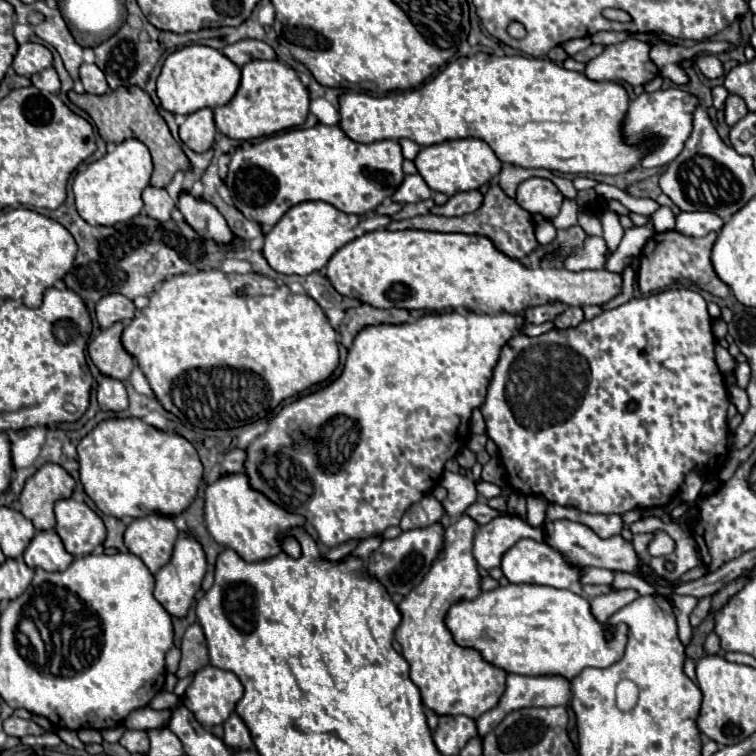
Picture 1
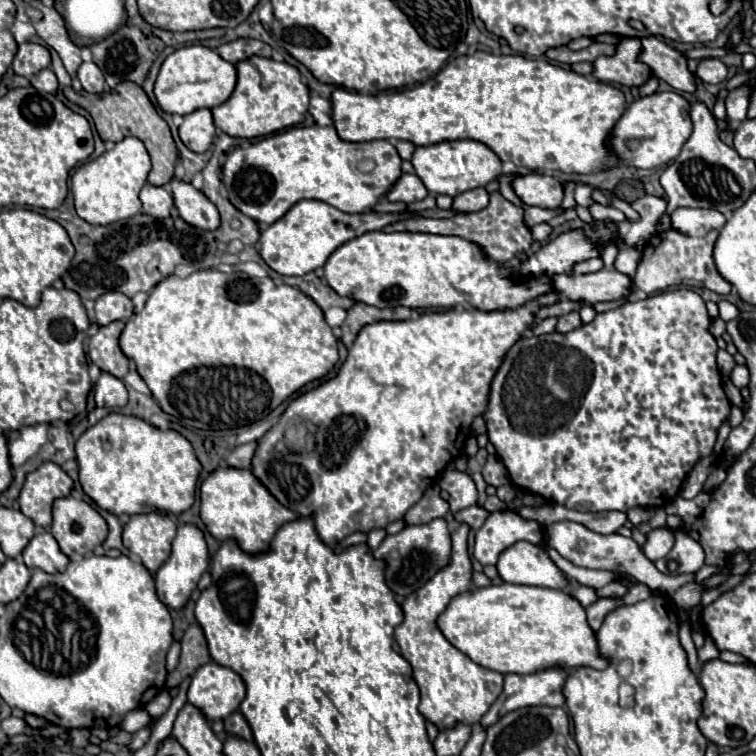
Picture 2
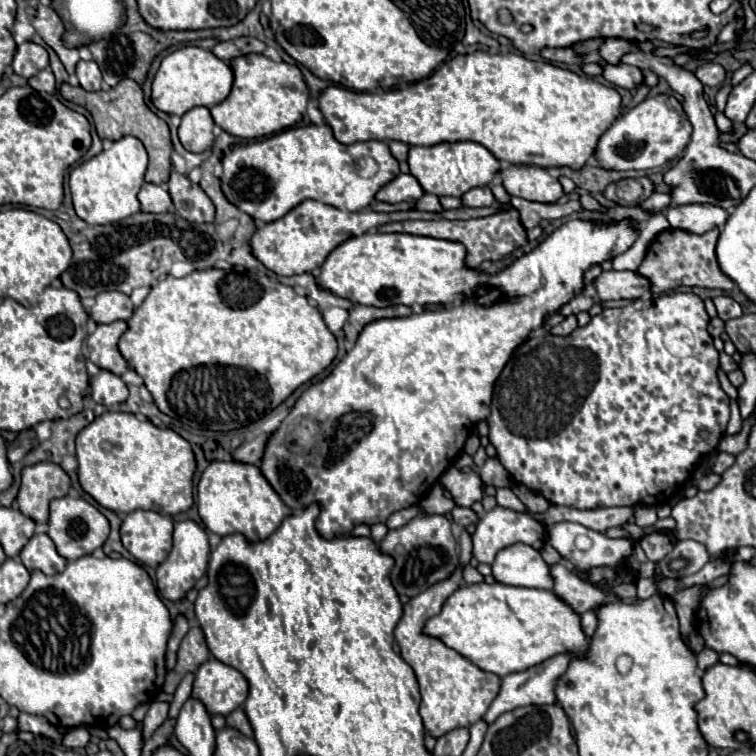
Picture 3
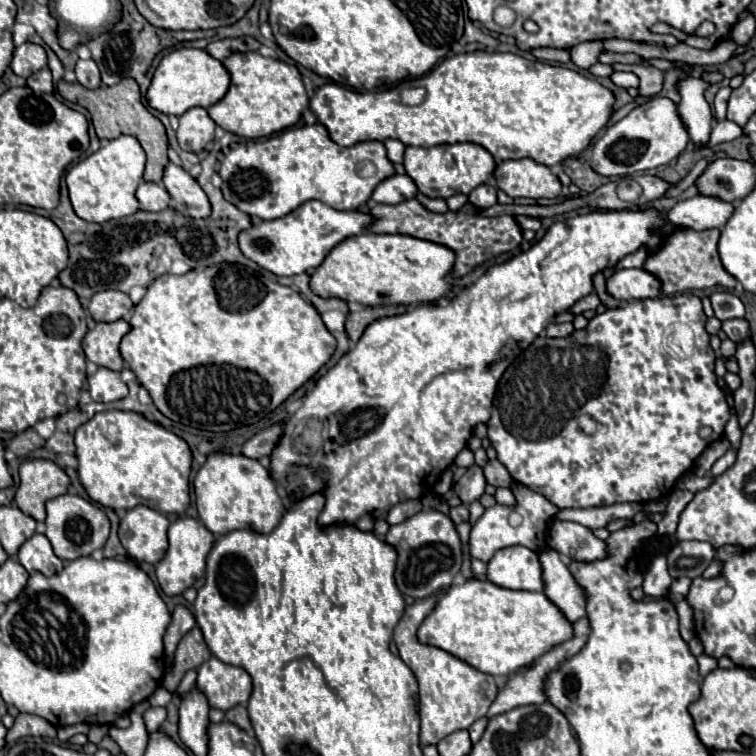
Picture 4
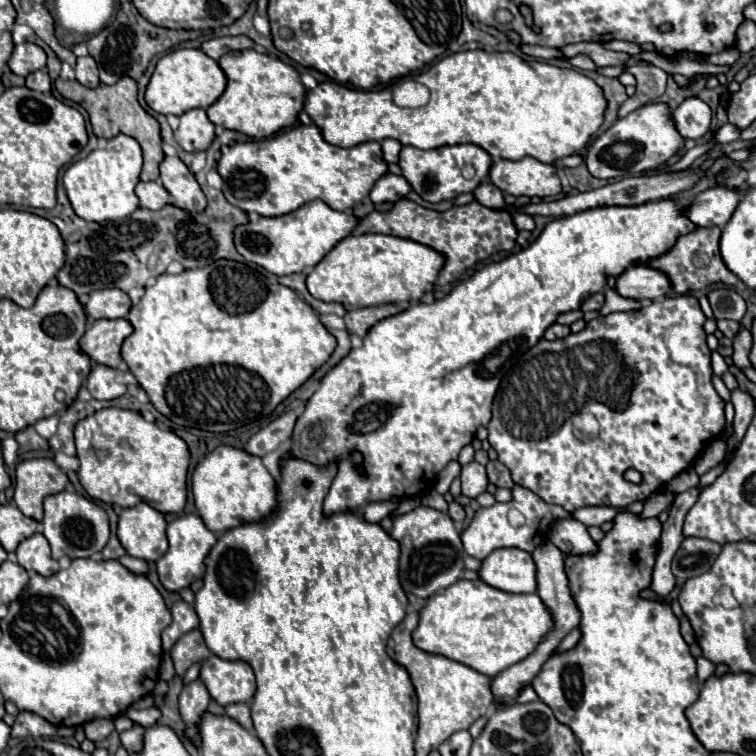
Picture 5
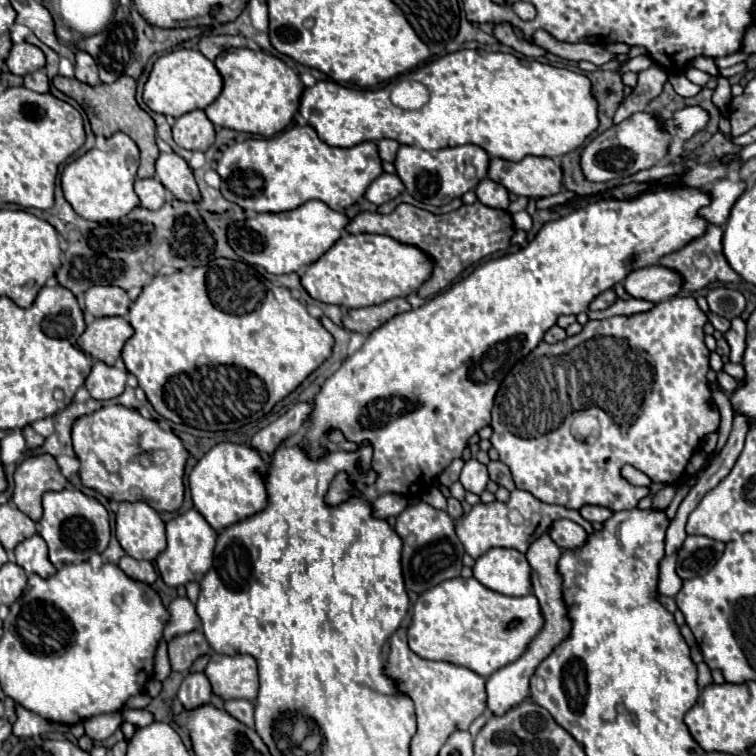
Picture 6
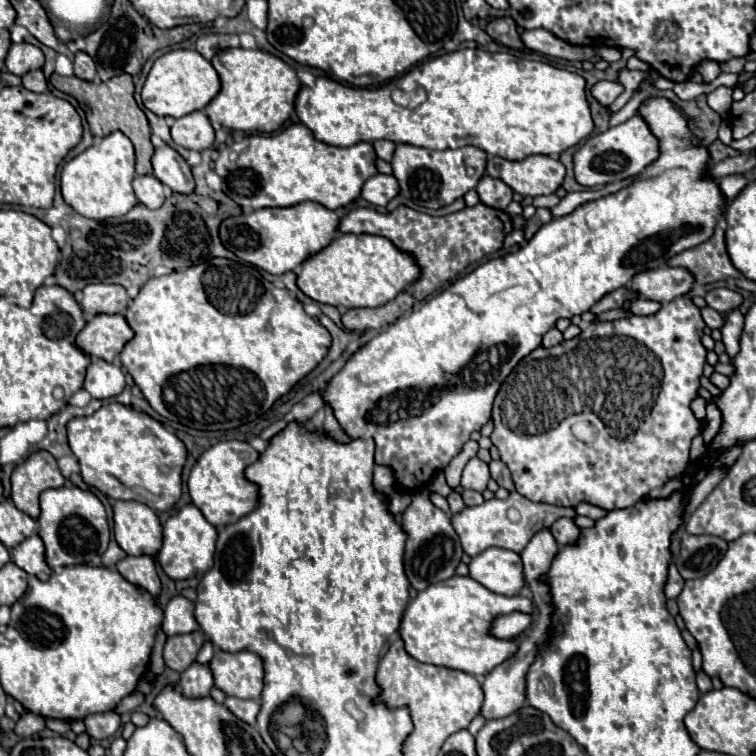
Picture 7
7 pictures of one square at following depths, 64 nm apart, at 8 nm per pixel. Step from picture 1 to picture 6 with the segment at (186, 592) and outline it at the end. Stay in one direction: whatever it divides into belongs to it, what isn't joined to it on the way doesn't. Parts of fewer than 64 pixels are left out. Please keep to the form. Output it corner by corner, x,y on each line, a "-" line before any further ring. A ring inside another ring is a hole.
192,508
184,514
172,518
166,524
166,538
168,538
168,546
156,558
156,566
160,570
164,584
170,588
178,588
192,580
200,582
204,578
204,574
208,572
208,568
212,566
212,550
216,544
216,532
210,528
210,524
202,518
202,514
198,510

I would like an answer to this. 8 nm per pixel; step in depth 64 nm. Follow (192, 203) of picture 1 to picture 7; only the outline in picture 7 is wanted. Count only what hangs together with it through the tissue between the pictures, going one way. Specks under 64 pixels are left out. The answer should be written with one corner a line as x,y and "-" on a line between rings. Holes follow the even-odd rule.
170,146
156,148
152,156
154,176
168,186
176,194
192,194
194,192
194,178
190,172
188,162

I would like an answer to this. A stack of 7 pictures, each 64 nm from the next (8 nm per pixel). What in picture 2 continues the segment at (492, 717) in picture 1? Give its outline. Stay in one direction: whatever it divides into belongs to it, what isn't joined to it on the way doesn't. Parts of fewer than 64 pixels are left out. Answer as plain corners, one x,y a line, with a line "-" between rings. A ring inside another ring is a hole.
546,668
542,672
530,674
506,674
504,690
498,700
490,706
490,710
482,716
480,724
484,728
496,724
500,716
516,710
532,706
564,706
564,680
568,678
562,668

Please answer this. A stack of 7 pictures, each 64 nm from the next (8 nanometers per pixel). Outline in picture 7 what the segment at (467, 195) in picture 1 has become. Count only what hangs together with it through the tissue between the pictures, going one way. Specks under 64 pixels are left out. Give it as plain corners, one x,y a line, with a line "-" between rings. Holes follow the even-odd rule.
484,176
480,180
480,184
476,186
476,192
478,192
482,204
486,204
490,208
498,208
498,210
504,210
510,204
512,194
514,194
502,180
496,180
490,176

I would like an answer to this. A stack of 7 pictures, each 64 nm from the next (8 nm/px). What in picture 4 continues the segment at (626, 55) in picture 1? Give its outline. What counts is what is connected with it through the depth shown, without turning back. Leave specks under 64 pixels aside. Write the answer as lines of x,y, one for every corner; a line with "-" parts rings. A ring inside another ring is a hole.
612,72
610,80
620,88
638,88
638,76
634,72

